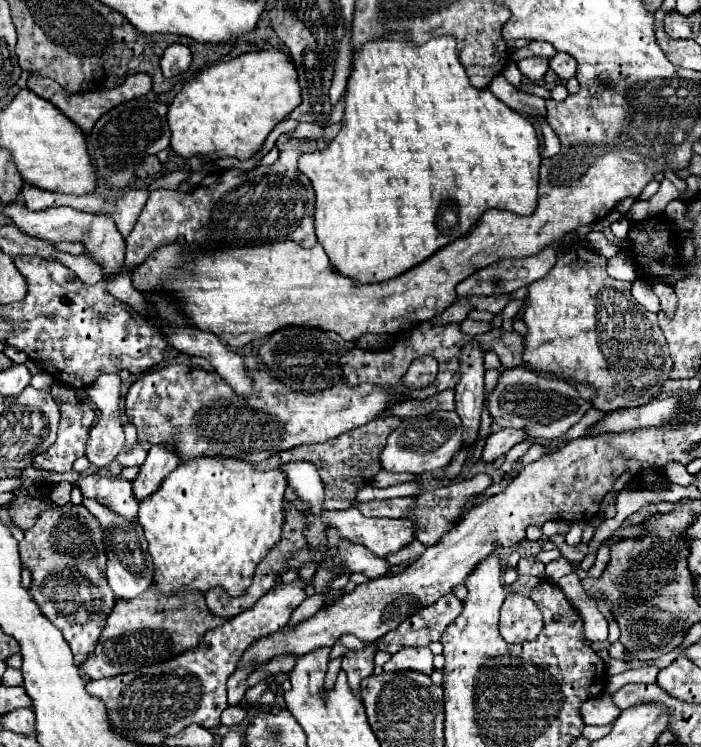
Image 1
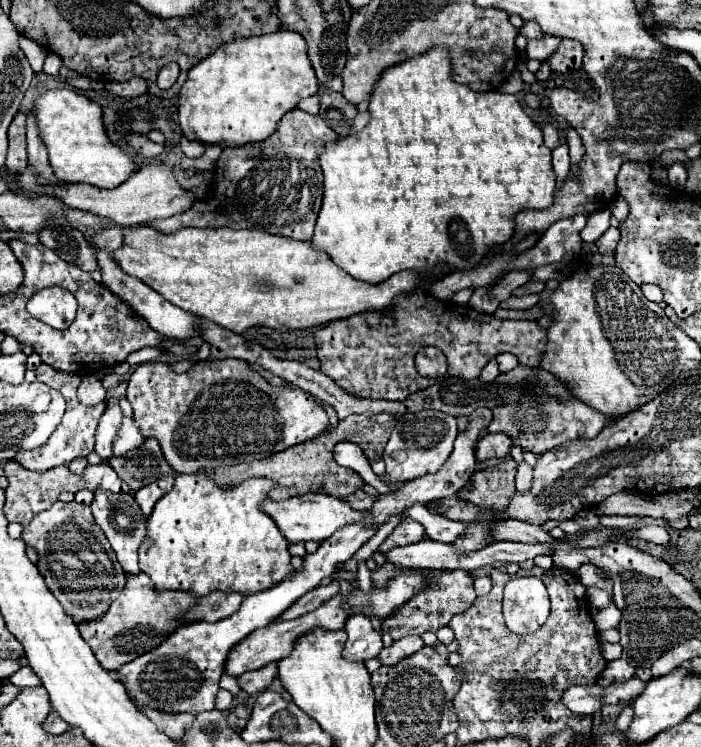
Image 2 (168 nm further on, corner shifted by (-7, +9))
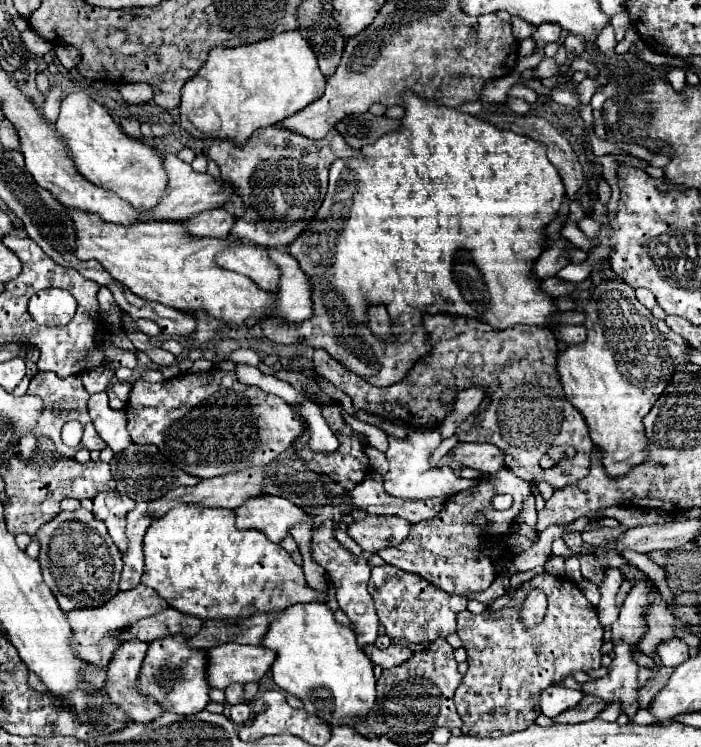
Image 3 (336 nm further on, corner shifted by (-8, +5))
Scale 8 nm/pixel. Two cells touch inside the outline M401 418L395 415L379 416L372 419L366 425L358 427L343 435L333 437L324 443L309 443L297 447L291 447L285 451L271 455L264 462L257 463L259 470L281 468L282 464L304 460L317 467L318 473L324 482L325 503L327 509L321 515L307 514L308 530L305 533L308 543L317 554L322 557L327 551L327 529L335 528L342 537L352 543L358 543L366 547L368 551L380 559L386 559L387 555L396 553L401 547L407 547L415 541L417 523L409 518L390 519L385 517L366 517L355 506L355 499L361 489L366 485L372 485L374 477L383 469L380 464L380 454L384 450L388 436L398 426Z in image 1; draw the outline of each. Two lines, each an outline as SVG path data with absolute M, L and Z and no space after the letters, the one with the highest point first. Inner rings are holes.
M395 415L379 416L366 423L366 425L362 425L362 427L333 437L329 441L324 441L324 443L309 443L279 451L268 457L264 462L257 463L257 468L268 470L281 468L282 464L292 461L308 461L317 467L324 482L325 509L327 511L349 509L349 507L355 506L358 492L366 488L366 485L372 485L376 474L383 469L379 461L381 451L384 450L390 433L400 426L400 423L401 418Z
M356 506L344 510L324 511L321 515L307 514L308 530L305 533L308 543L317 554L322 557L327 551L327 529L335 528L342 537L349 539L352 543L358 543L366 547L368 551L380 559L386 559L387 555L396 553L401 547L407 547L415 541L417 523L409 518L390 519L385 517L366 517Z

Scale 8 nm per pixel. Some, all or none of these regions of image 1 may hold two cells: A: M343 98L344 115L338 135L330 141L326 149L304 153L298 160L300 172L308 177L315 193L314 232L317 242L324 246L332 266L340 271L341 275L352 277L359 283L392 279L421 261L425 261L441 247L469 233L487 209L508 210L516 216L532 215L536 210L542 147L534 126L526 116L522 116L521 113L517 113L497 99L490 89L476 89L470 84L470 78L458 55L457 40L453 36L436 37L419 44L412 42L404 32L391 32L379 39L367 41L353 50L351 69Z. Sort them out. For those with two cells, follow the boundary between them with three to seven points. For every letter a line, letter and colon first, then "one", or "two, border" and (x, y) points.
A: one

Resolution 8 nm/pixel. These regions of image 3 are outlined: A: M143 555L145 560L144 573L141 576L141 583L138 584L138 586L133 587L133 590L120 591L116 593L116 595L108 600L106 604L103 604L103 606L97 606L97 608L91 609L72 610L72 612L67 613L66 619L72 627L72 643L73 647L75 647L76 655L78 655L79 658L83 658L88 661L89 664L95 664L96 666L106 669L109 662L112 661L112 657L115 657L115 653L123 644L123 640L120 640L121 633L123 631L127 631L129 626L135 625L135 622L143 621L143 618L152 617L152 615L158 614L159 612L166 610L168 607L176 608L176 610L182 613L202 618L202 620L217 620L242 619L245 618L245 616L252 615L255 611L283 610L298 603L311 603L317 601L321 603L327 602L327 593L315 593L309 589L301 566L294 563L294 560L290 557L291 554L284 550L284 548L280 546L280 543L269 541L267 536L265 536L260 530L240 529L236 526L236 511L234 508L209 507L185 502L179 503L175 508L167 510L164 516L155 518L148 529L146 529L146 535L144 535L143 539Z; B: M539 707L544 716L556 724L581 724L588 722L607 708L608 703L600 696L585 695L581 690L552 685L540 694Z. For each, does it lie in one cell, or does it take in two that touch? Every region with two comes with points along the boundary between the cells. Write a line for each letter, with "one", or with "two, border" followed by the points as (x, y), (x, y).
A: two, border (141, 583), (151, 587), (169, 606)
B: two, border (584, 694), (577, 705), (566, 709), (552, 718)

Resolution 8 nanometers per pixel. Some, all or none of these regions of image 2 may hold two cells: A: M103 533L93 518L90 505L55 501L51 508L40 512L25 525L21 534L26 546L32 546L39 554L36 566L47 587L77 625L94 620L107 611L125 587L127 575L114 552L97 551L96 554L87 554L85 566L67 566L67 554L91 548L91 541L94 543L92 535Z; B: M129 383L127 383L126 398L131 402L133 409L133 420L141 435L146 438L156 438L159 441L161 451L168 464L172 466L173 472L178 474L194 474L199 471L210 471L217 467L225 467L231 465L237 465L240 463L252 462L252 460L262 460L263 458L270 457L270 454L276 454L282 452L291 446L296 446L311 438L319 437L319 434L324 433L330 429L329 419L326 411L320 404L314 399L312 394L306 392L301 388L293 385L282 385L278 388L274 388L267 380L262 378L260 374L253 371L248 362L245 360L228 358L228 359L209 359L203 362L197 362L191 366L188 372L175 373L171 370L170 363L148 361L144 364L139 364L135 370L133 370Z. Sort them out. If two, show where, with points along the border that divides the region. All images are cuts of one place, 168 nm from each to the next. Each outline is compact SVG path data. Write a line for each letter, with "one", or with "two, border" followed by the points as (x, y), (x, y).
A: one
B: one

